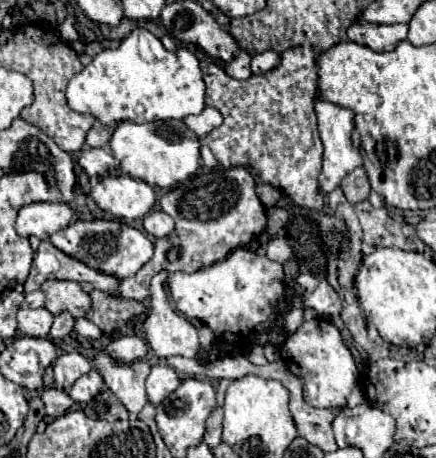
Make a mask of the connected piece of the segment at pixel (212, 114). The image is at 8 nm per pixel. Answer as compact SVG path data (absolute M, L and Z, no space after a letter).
M206 106L206 108L202 110L202 114L198 114L198 116L186 116L184 122L186 122L186 126L188 126L190 130L194 130L200 138L204 138L208 132L212 132L214 128L218 128L218 126L222 124L222 114L220 114L216 108Z

